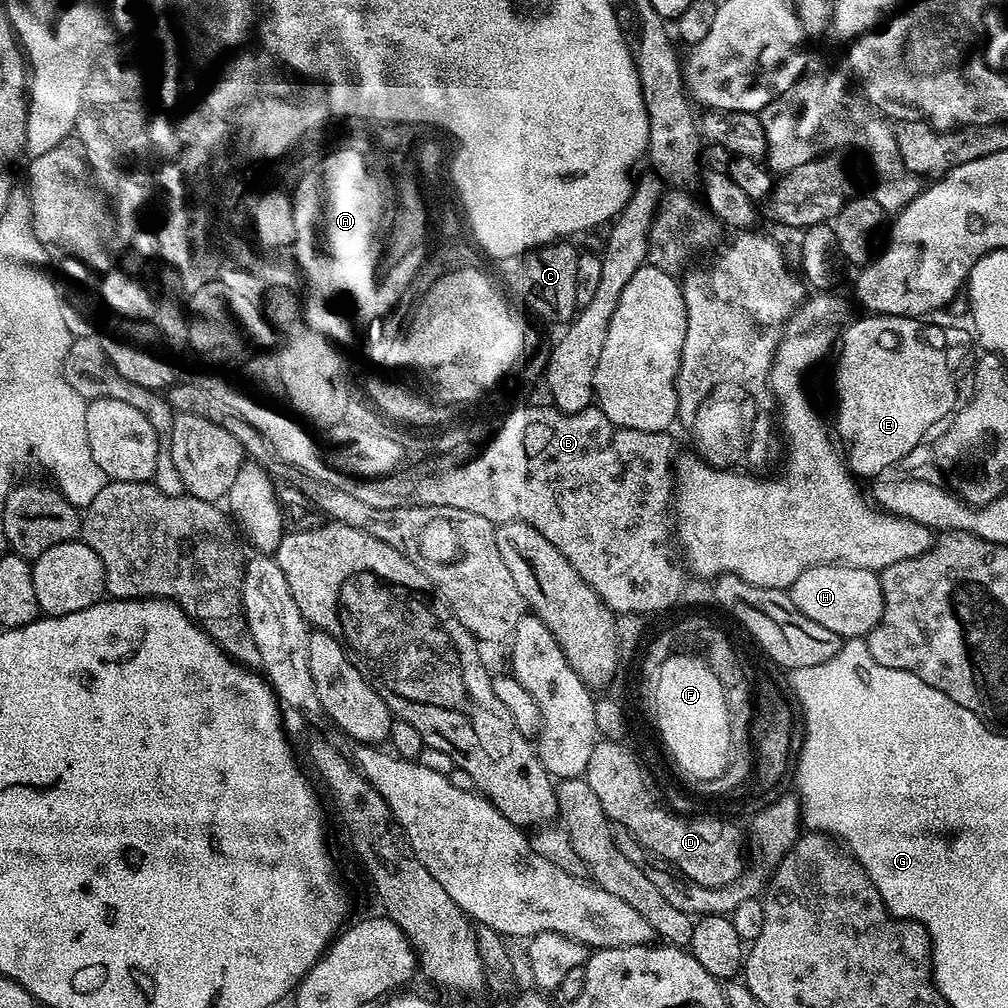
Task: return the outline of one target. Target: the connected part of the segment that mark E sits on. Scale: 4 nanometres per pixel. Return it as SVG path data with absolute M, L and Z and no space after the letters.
M868 314L863 318L865 320L856 320L853 324L851 322L845 323L838 337L838 351L835 353L835 356L837 355L836 369L832 372L832 420L830 416L830 424L834 429L835 435L837 437L840 435L845 440L844 448L842 444L842 452L846 457L848 471L857 478L876 476L879 472L884 472L887 468L894 467L903 456L910 455L923 442L924 435L939 420L941 422L947 421L953 415L954 409L958 404L956 395L960 392L960 379L964 376L964 367L967 364L969 367L970 364L970 356L968 360L968 340L970 344L970 336L967 331L964 333L960 328L943 328L940 324L924 324L928 322L910 316L877 316Z

